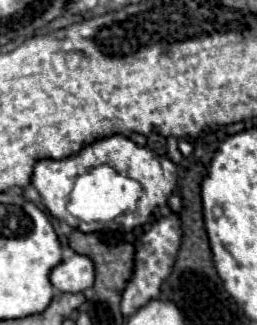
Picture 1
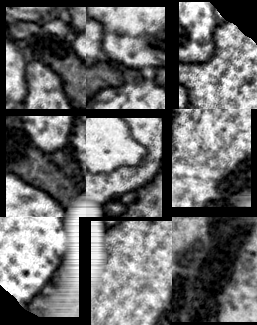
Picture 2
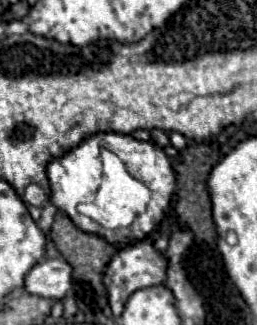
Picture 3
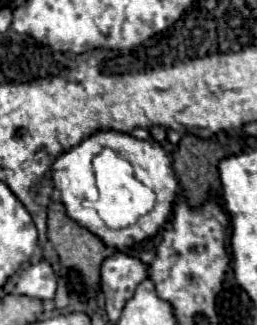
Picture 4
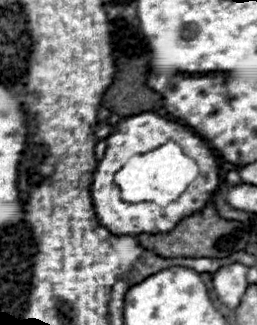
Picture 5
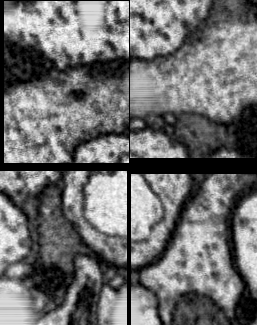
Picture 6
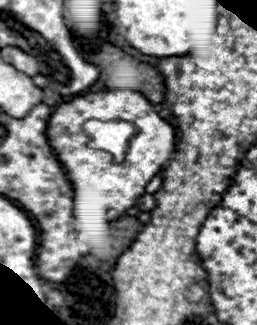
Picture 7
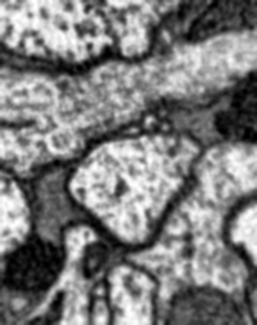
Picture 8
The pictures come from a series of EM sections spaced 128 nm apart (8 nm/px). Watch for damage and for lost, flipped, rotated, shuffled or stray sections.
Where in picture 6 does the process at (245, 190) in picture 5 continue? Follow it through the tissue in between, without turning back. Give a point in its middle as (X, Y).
(109, 300)

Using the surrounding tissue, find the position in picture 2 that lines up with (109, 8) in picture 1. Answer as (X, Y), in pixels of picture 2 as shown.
(255, 248)

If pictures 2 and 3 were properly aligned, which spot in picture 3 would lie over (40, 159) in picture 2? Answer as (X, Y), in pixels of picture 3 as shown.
(184, 239)

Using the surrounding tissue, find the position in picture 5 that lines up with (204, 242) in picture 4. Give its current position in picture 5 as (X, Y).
(220, 102)

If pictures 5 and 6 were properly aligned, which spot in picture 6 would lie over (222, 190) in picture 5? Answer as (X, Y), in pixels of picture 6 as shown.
(116, 267)

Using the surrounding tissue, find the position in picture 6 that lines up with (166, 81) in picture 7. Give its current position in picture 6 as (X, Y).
(38, 186)

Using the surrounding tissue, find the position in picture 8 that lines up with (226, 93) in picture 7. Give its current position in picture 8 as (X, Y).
(16, 122)

